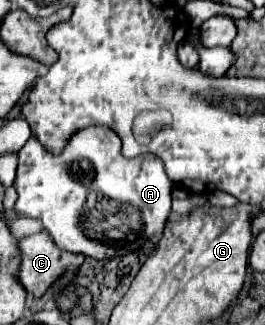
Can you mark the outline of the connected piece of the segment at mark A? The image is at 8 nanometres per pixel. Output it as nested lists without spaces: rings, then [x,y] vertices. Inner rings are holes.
[[[86,127],[78,131],[62,155],[48,153],[34,137],[22,147],[18,155],[18,175],[16,175],[16,213],[30,215],[42,221],[44,231],[48,231],[54,243],[68,253],[82,253],[92,259],[112,259],[116,255],[126,255],[136,251],[148,237],[160,235],[170,217],[172,205],[172,181],[164,173],[164,163],[160,157],[146,153],[136,159],[126,159],[120,153],[120,137],[108,127]],[[94,195],[98,199],[98,215],[90,215],[88,199]]]

